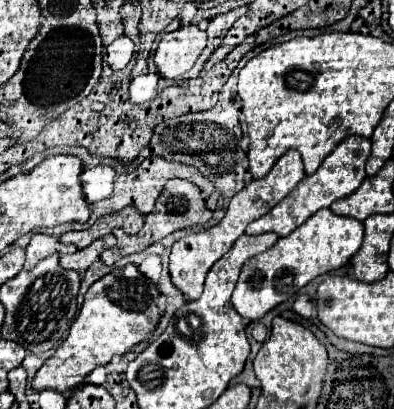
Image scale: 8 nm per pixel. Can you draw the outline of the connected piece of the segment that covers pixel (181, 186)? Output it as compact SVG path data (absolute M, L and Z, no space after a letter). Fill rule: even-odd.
M173 178L173 180L169 180L165 184L163 194L157 198L153 212L145 216L145 226L141 228L139 234L131 236L131 234L125 234L119 228L113 230L113 234L117 238L119 252L123 256L127 256L127 254L145 250L147 246L151 246L153 242L165 238L167 234L171 234L175 230L183 230L183 228L189 228L189 226L195 226L195 224L205 224L205 222L211 220L211 216L213 216L213 212L205 206L205 200L201 198L201 190L193 182L189 182L189 180L177 180L177 178Z

